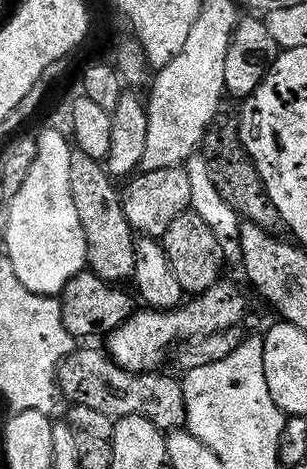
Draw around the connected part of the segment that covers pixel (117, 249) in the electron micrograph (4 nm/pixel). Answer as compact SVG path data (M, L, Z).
M72 153L69 180L73 188L73 204L77 204L77 216L81 216L81 228L85 228L90 269L101 276L101 280L112 284L126 283L126 278L127 281L134 279L137 238L129 220L125 220L120 191L115 191L116 183L107 173L106 165L84 154Z

